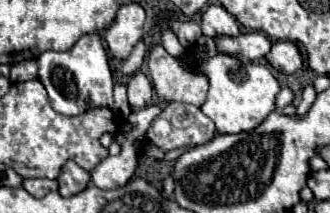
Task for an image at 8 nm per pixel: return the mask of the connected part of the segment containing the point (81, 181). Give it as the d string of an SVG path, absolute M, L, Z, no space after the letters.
M68 160L62 166L62 172L58 176L58 184L60 184L60 194L62 196L74 196L78 192L82 192L90 182L90 172L86 172L84 168L80 168L74 160Z

